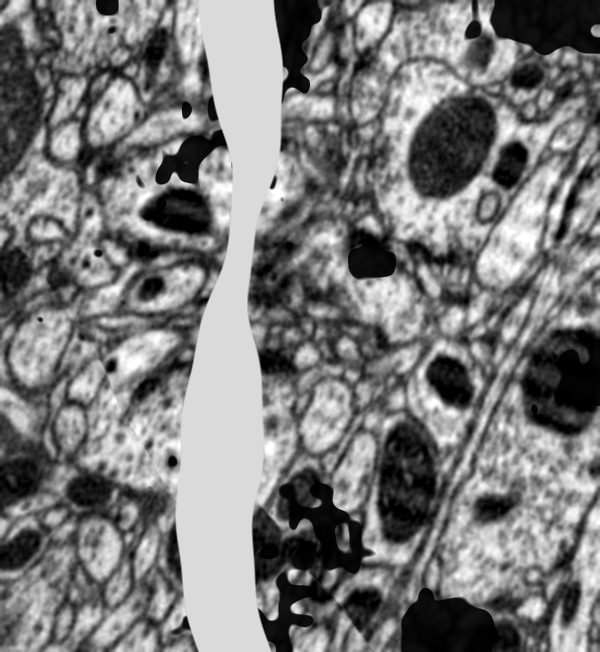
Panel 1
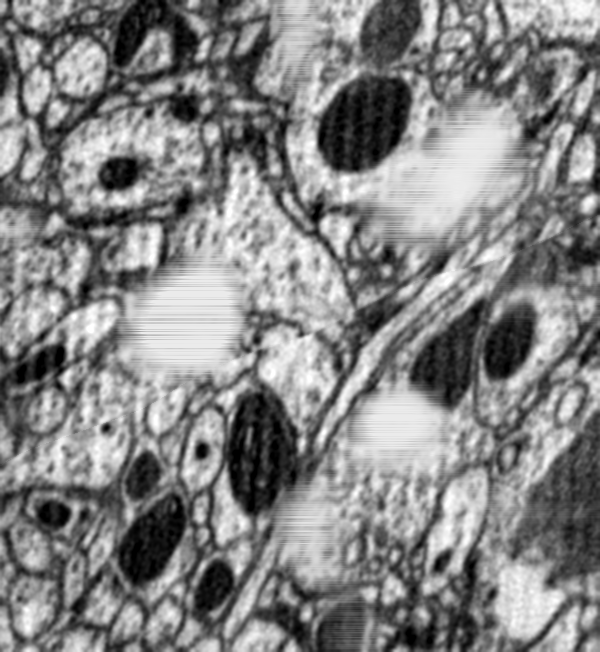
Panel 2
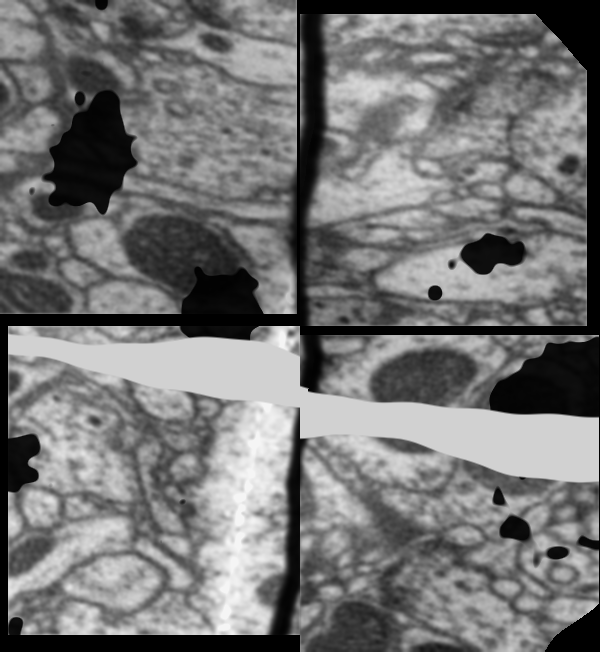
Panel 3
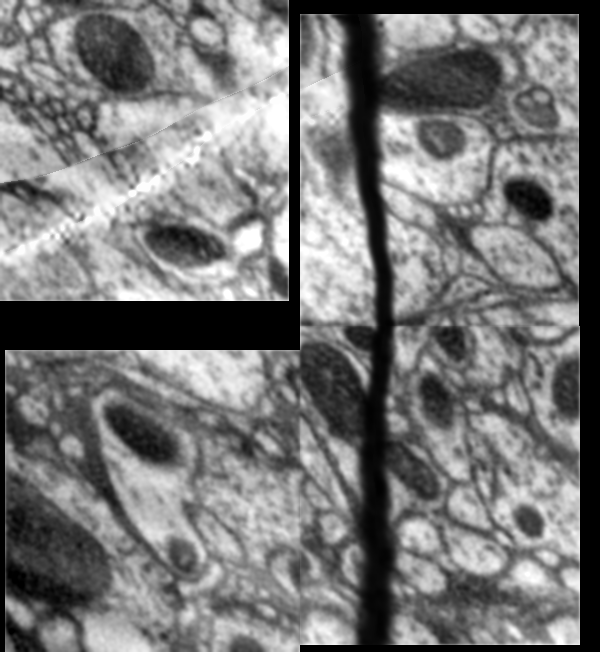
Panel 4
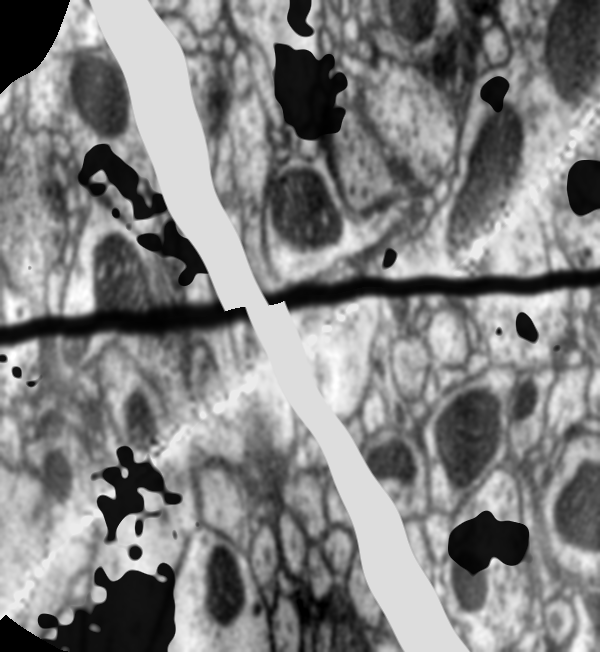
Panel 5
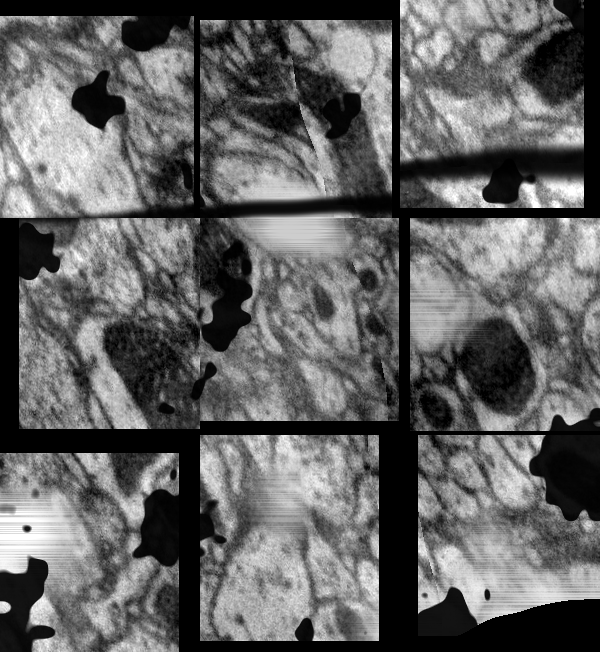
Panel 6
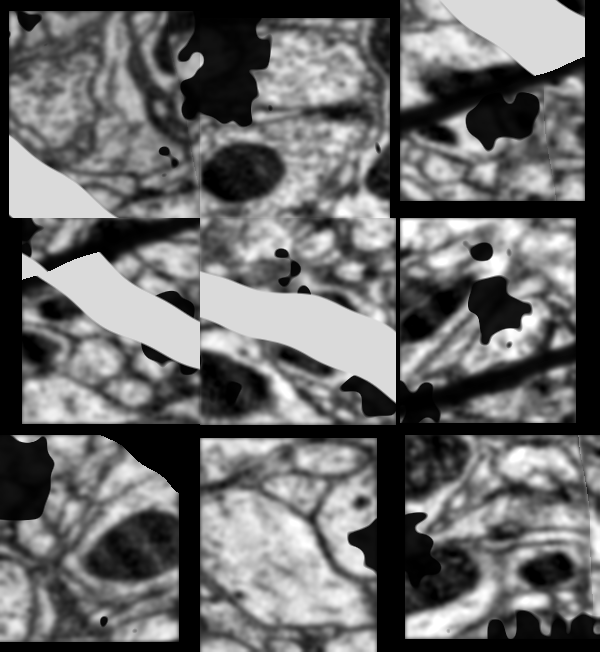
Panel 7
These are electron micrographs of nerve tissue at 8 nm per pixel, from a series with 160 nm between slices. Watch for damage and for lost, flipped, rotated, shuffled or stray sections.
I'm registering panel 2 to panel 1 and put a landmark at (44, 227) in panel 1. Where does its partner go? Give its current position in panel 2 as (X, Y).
(13, 186)

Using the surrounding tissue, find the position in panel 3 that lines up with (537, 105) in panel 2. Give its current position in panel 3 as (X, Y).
(543, 251)

